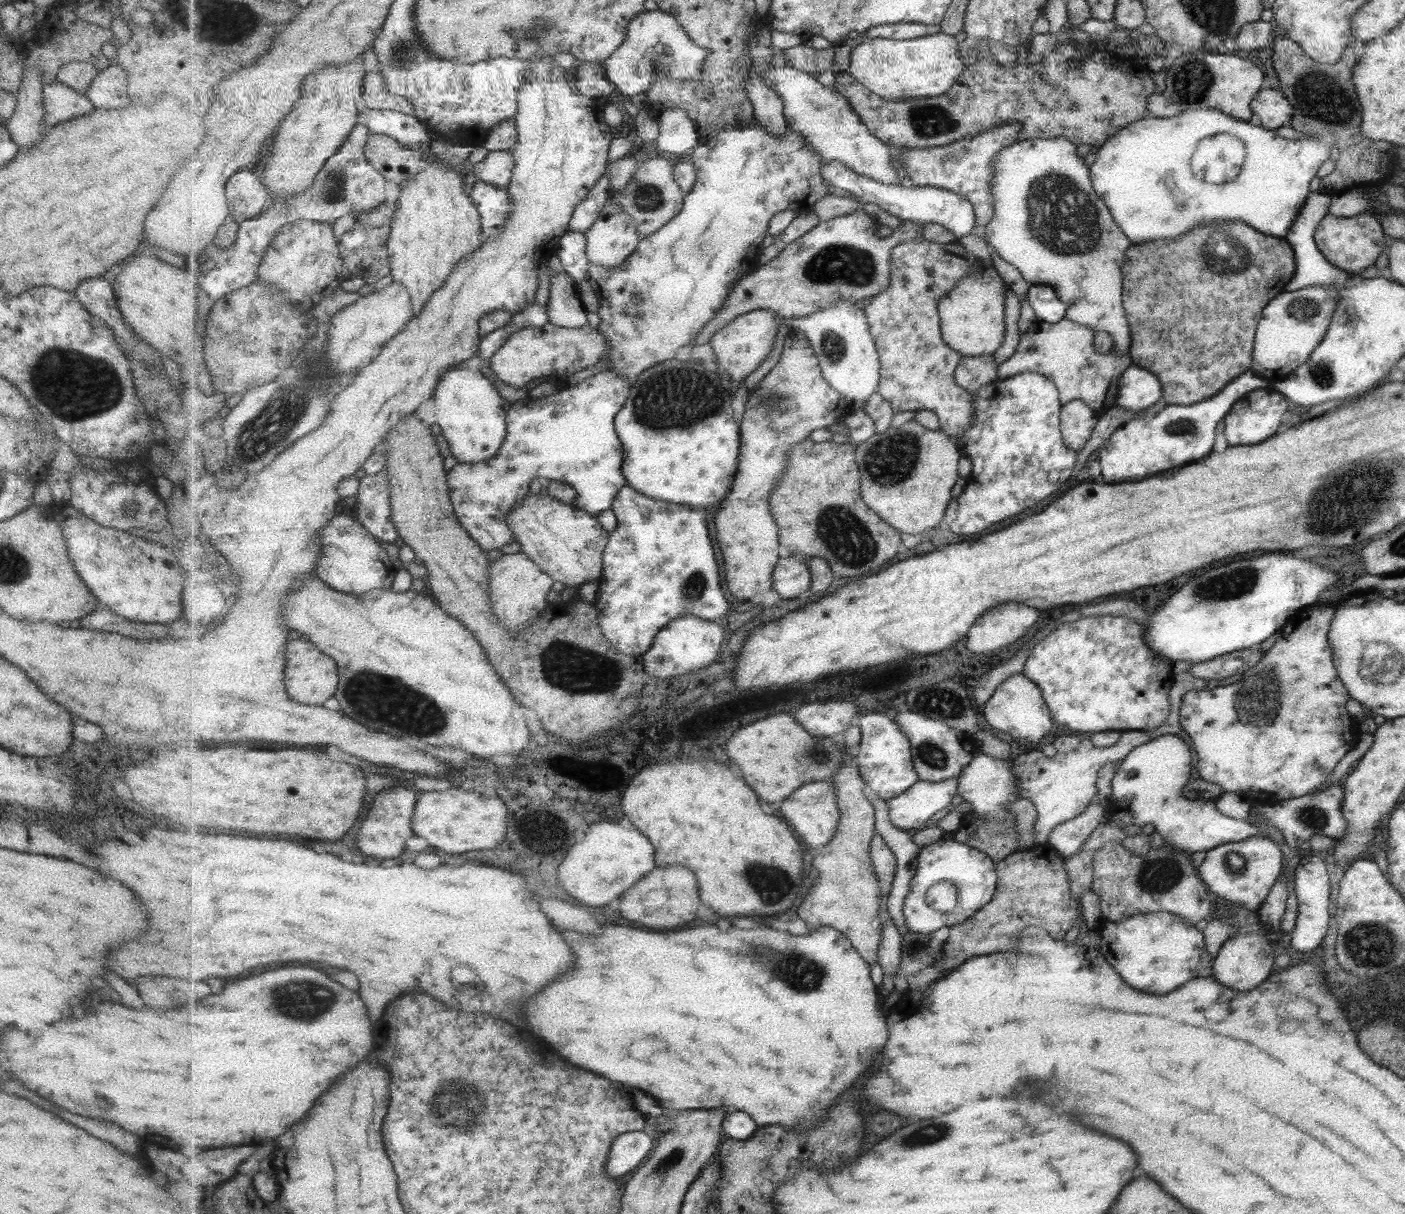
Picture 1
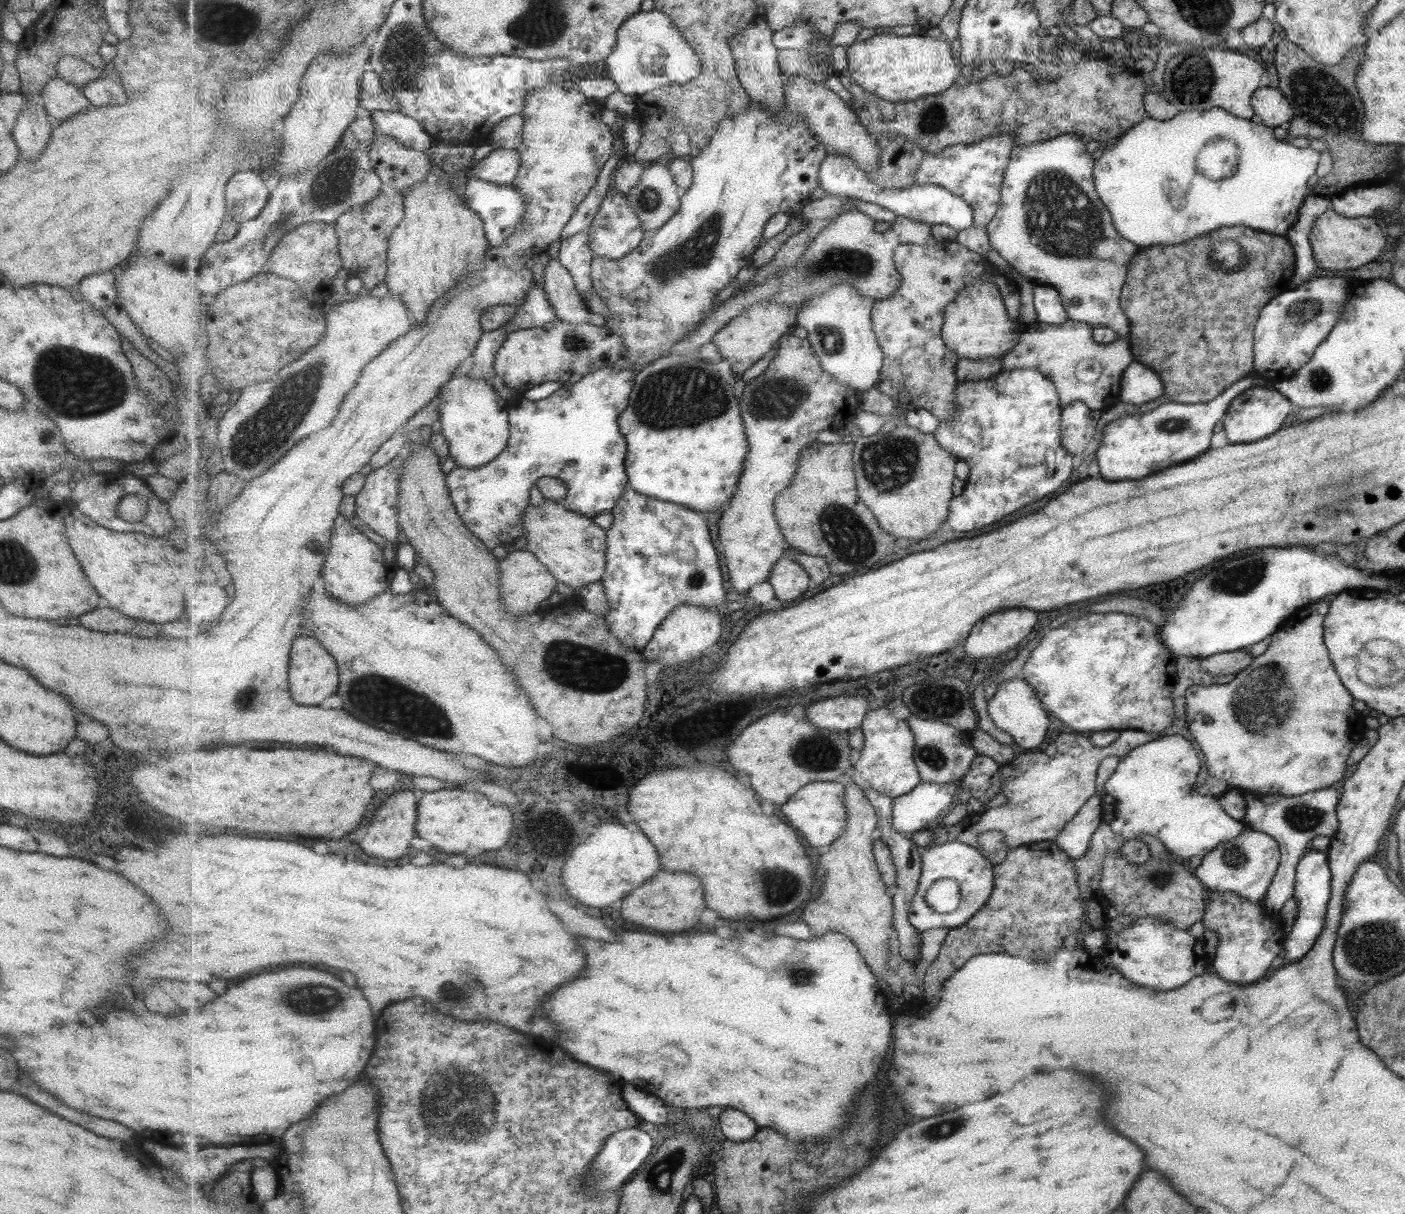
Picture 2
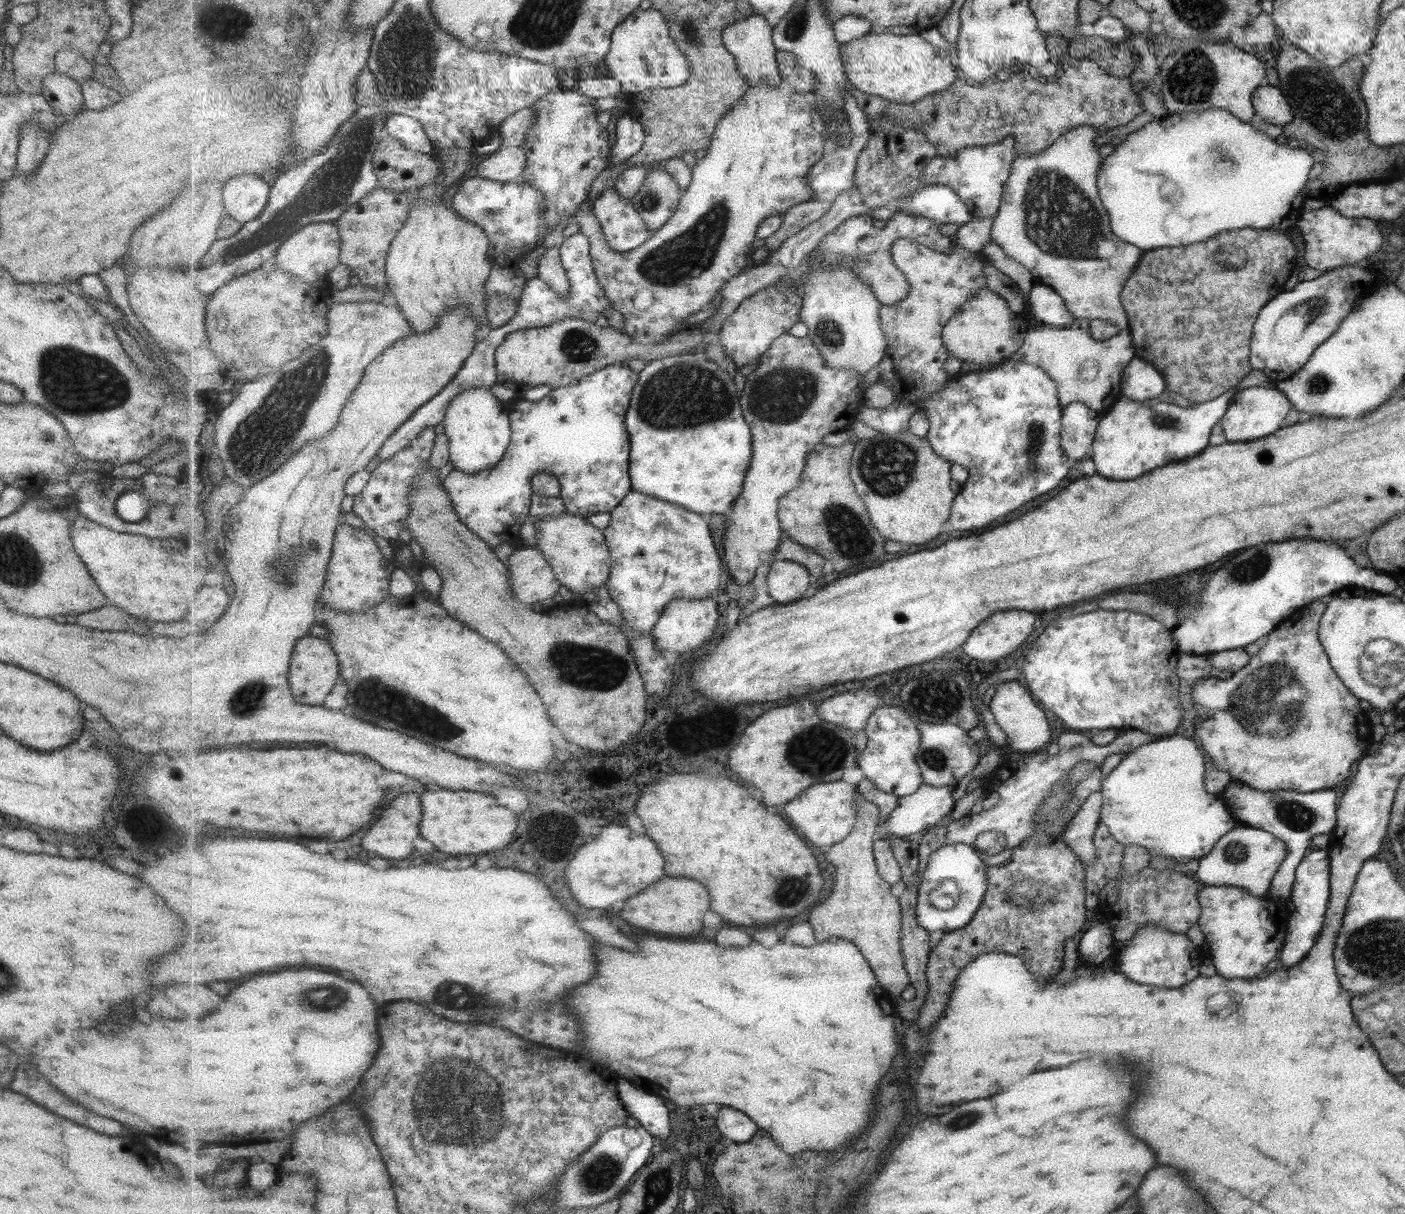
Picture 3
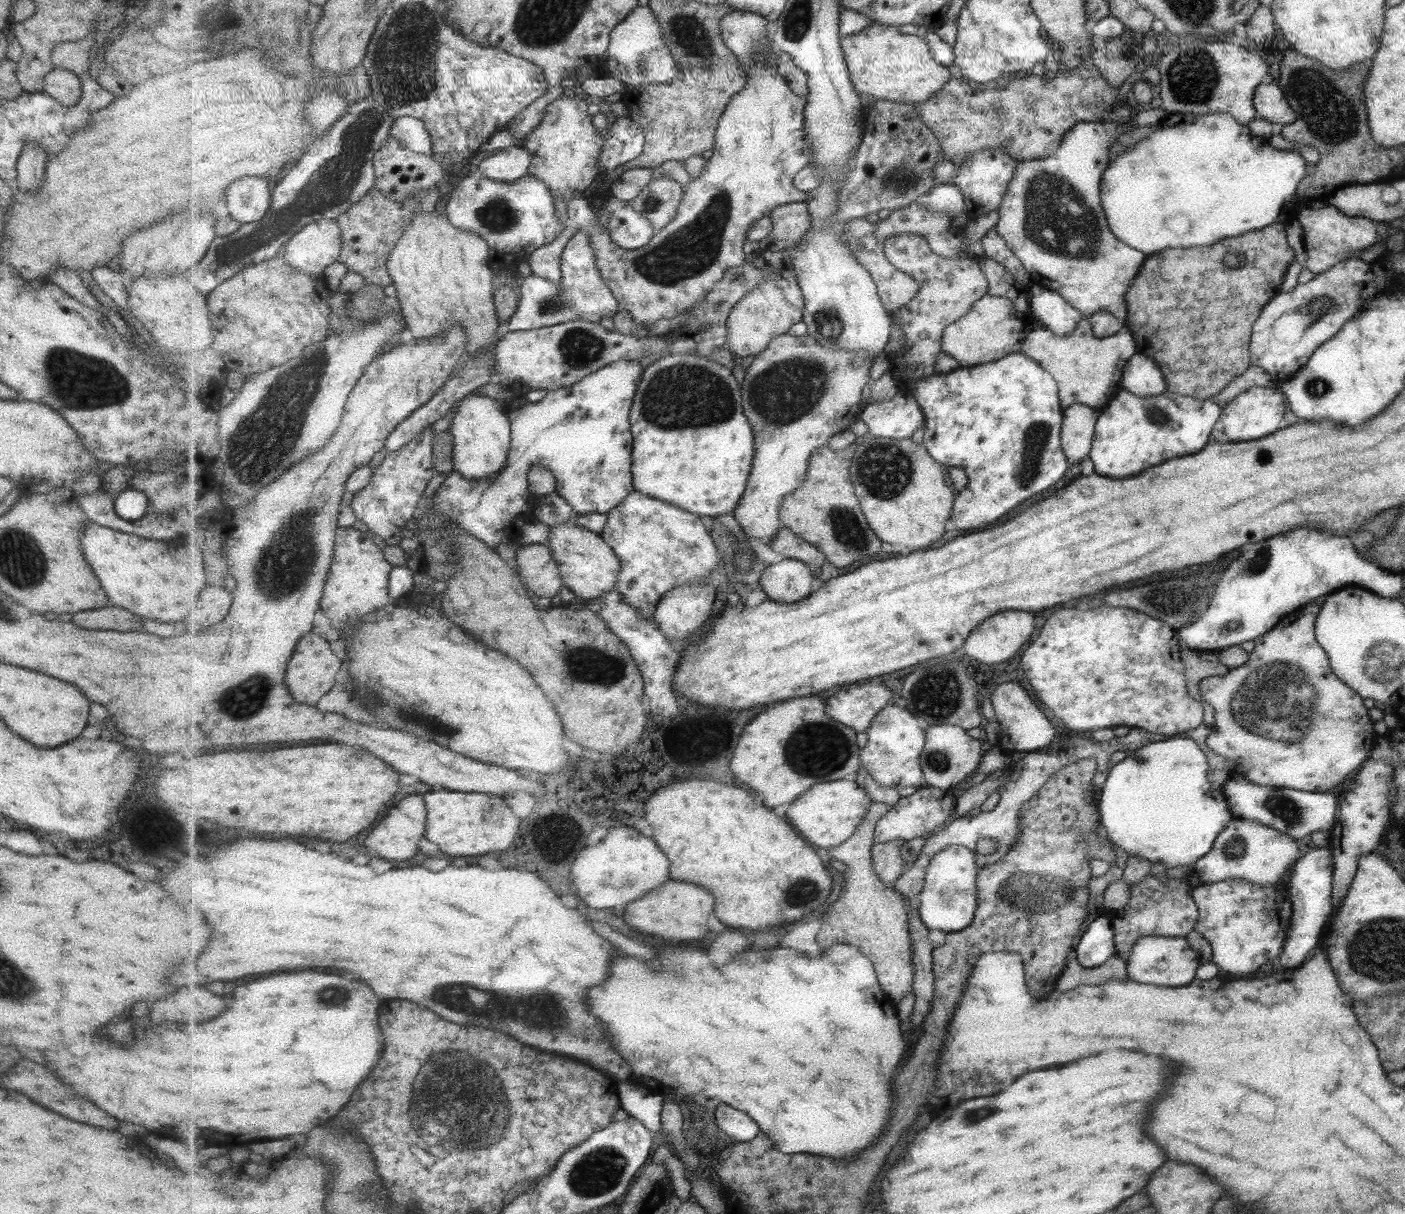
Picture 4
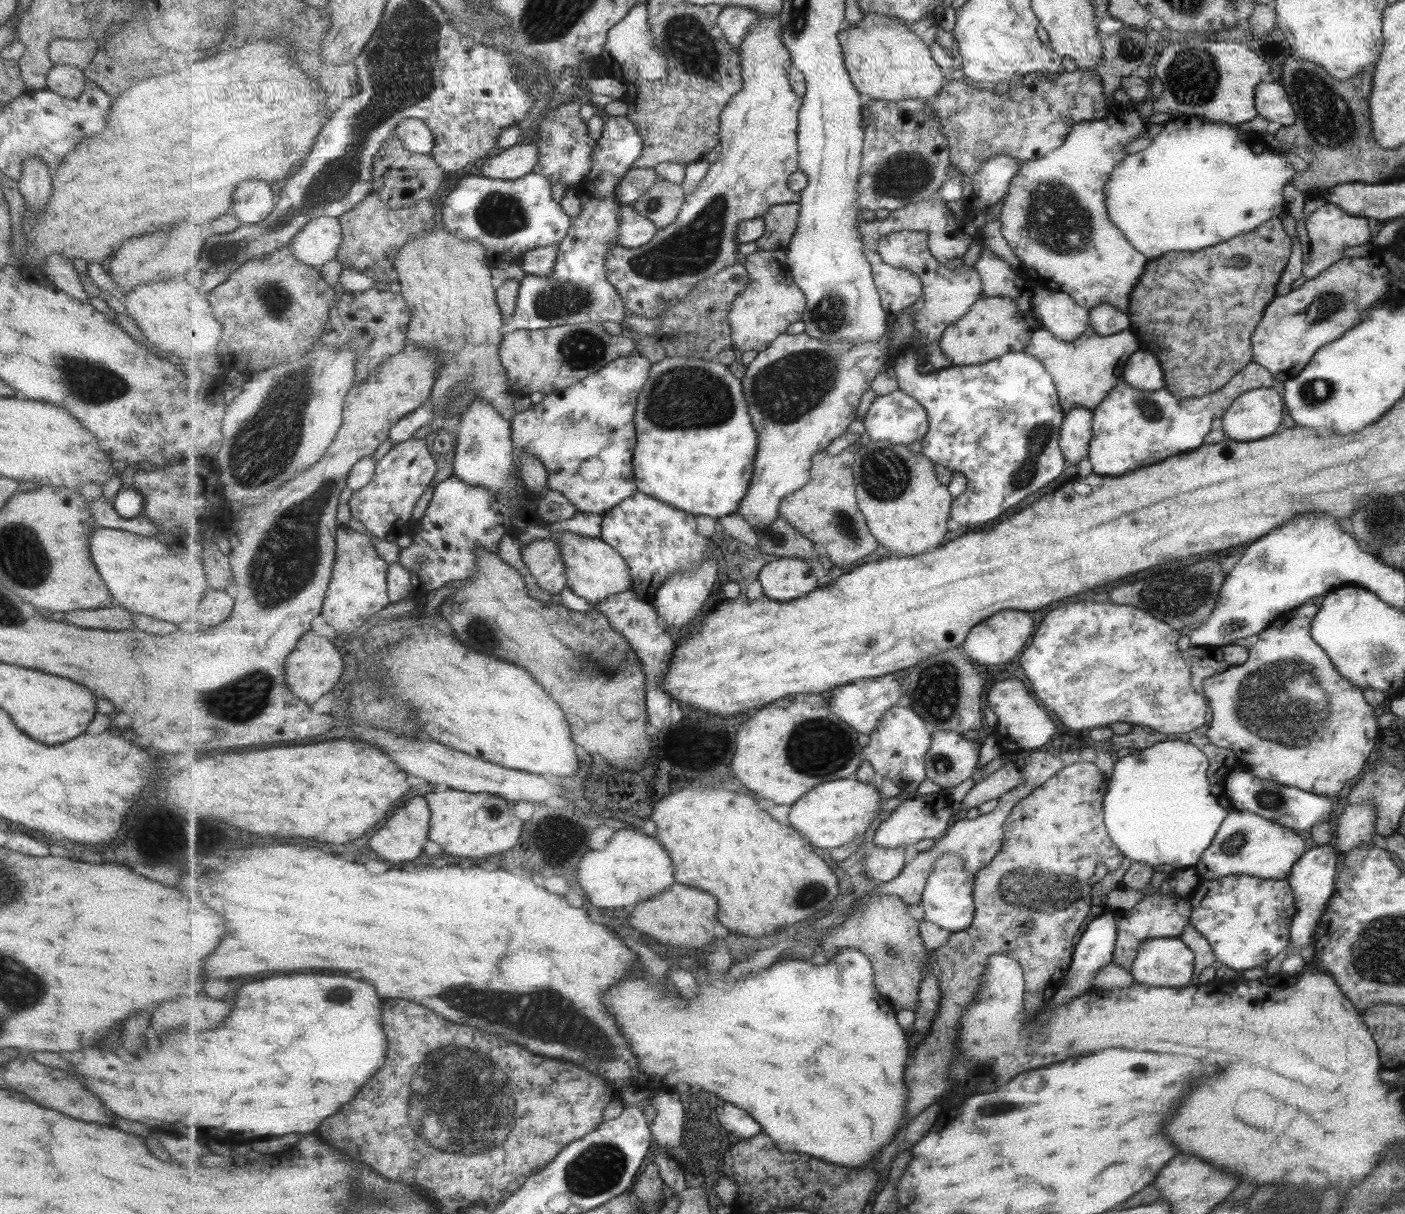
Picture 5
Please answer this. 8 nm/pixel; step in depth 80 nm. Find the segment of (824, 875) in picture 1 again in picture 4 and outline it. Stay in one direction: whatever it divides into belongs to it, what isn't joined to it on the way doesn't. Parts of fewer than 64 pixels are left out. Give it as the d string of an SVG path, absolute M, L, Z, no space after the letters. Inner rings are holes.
M873 802L866 819L849 840L829 850L832 858L845 864L845 883L842 895L823 914L823 924L818 934L818 943L823 949L836 944L858 946L872 961L878 973L882 989L897 1005L905 996L914 994L916 970L910 918L905 910L905 899L887 888L874 869L872 848L878 822L892 809L884 802Z

